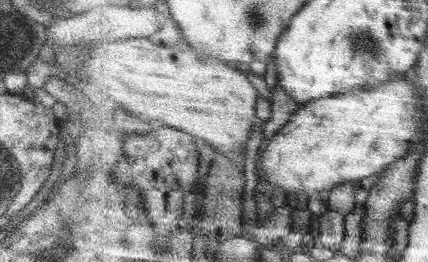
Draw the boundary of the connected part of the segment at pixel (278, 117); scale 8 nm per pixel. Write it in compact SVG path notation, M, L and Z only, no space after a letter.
M278 79L274 87L271 101L271 113L268 121L264 122L262 144L266 145L277 132L285 126L292 118L293 114L299 109L297 102L292 96L286 94Z

